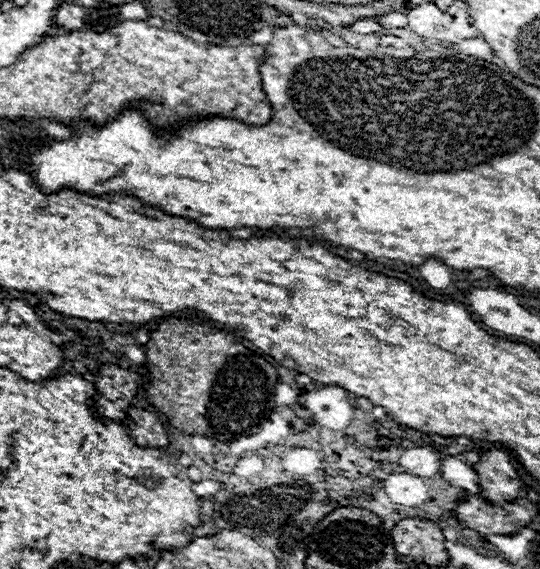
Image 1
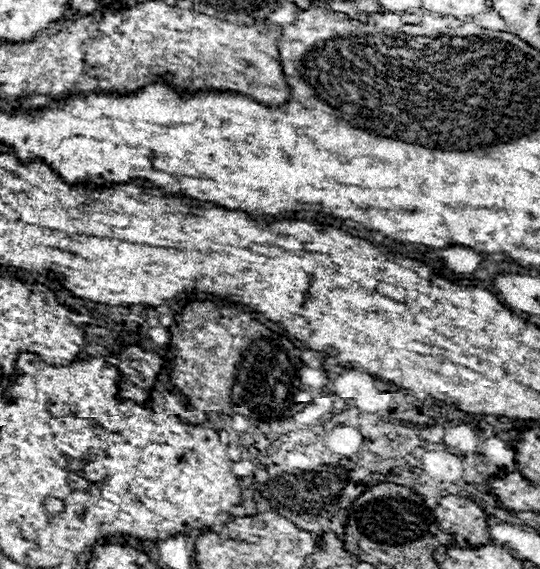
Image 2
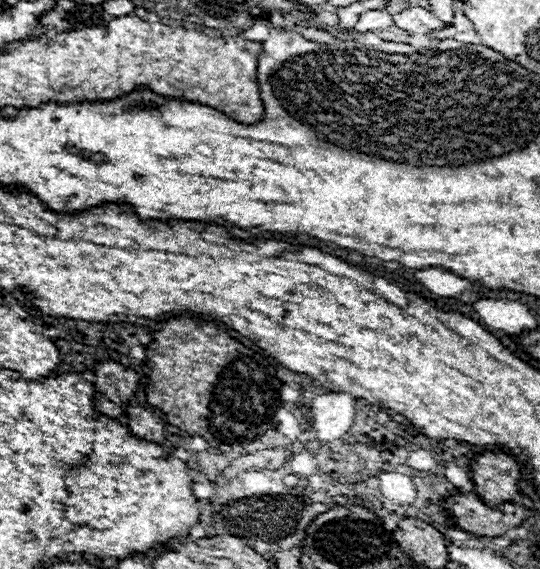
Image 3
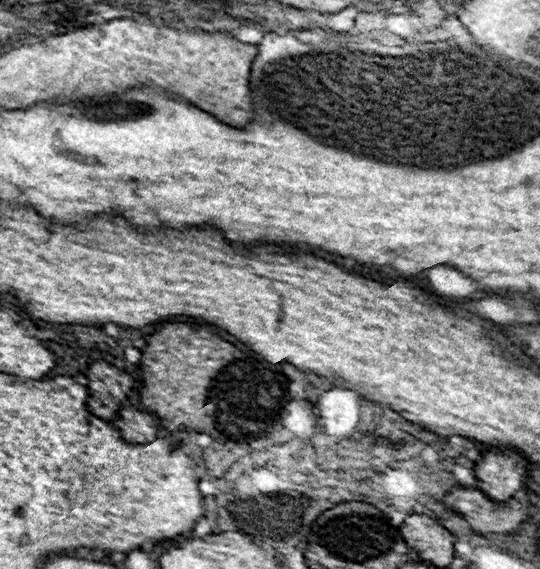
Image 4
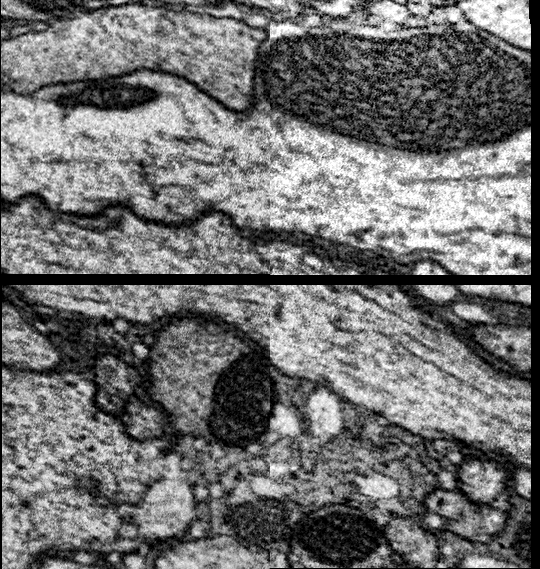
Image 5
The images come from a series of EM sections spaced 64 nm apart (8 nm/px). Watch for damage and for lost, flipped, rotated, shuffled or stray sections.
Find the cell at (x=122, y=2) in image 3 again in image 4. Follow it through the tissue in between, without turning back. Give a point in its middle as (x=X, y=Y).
(x=100, y=10)

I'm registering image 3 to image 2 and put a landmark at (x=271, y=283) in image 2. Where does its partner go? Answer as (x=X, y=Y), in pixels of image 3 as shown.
(x=248, y=301)

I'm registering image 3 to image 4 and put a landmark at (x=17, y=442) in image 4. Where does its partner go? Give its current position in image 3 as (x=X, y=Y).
(x=23, y=438)

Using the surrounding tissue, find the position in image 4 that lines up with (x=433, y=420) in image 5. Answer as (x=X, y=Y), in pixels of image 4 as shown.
(x=449, y=417)

